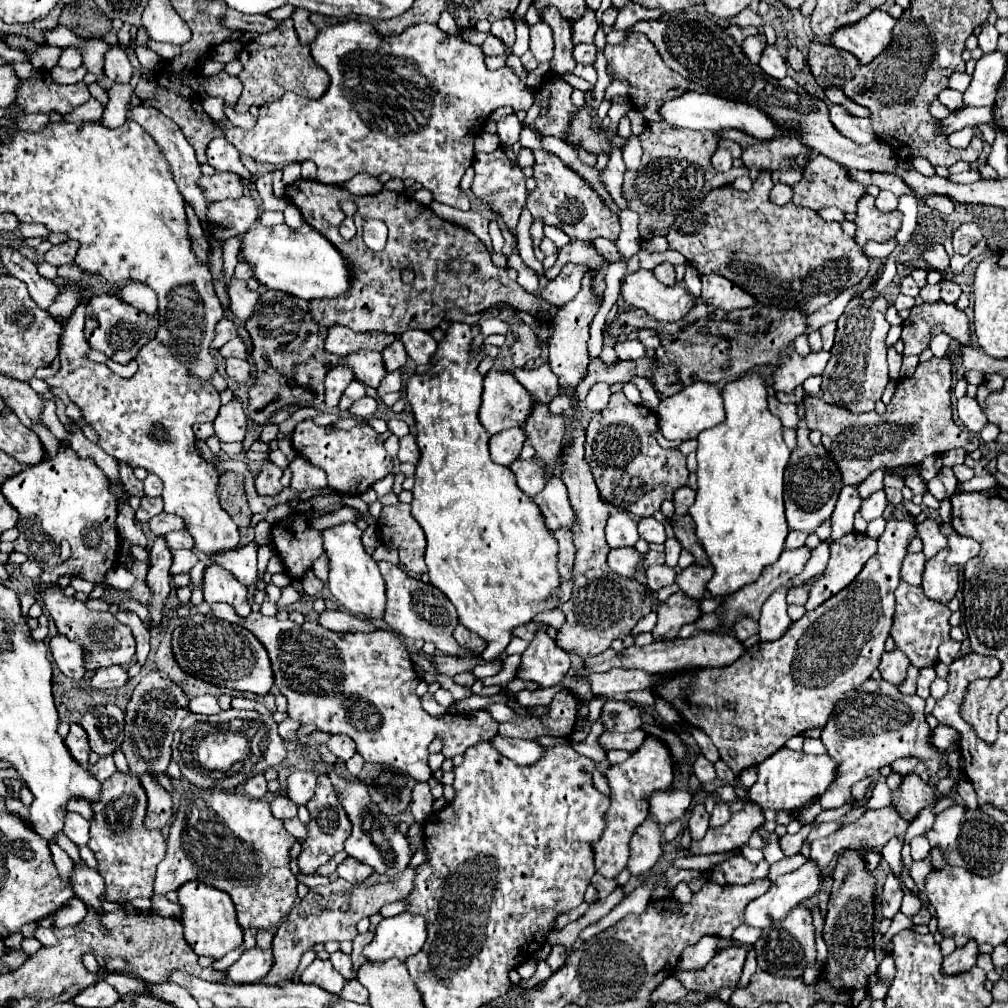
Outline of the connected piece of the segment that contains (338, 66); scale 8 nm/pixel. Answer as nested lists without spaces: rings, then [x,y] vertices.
[[[347,20],[347,22],[341,22],[341,24],[335,24],[335,26],[329,26],[325,30],[319,32],[319,36],[313,40],[311,44],[311,54],[313,59],[324,70],[327,70],[327,74],[331,76],[331,84],[327,88],[327,92],[319,98],[319,100],[309,100],[309,98],[301,98],[297,94],[291,94],[291,92],[285,92],[283,98],[271,102],[271,104],[265,104],[259,108],[259,120],[257,120],[257,126],[251,128],[251,130],[243,130],[243,128],[237,128],[237,126],[231,126],[227,120],[219,120],[217,124],[221,124],[225,128],[225,136],[227,140],[243,154],[243,156],[251,156],[253,160],[257,162],[269,162],[269,164],[275,164],[275,166],[285,166],[285,164],[291,164],[291,162],[303,162],[303,160],[313,160],[317,164],[317,180],[321,180],[323,184],[343,184],[347,182],[349,178],[353,178],[355,174],[359,172],[367,172],[371,176],[379,176],[381,172],[389,172],[391,176],[395,178],[413,178],[415,182],[423,184],[423,188],[429,190],[433,194],[433,200],[437,202],[443,202],[443,204],[449,204],[453,208],[459,208],[459,210],[469,210],[469,198],[467,194],[459,188],[459,180],[461,176],[465,174],[465,170],[473,164],[473,158],[475,158],[475,150],[473,150],[473,144],[475,144],[475,138],[481,134],[483,130],[483,124],[485,124],[485,118],[491,116],[491,112],[495,112],[497,108],[501,106],[511,106],[515,112],[519,110],[529,110],[531,104],[533,104],[533,94],[529,92],[529,88],[525,86],[525,82],[521,82],[521,78],[509,68],[509,66],[503,66],[495,72],[491,72],[487,66],[485,66],[485,54],[481,52],[481,46],[475,46],[475,44],[469,44],[465,42],[461,36],[451,36],[451,34],[445,34],[443,30],[437,28],[437,24],[429,24],[429,22],[423,22],[423,24],[411,24],[405,28],[403,34],[399,36],[381,36],[369,22],[357,22],[357,20]]]

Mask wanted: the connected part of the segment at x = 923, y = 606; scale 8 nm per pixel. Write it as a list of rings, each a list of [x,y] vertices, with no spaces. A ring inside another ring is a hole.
[[[901,582],[897,586],[895,592],[897,598],[897,612],[895,612],[895,622],[891,628],[891,636],[897,644],[897,648],[911,660],[913,666],[917,668],[925,668],[925,666],[935,666],[939,662],[937,656],[937,648],[949,640],[949,618],[951,618],[951,610],[941,604],[941,602],[933,602],[923,594],[921,586],[911,586],[907,582]]]

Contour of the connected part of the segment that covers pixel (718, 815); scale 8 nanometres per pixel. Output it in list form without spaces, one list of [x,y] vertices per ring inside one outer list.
[[[717,800],[715,810],[711,812],[711,826],[723,826],[723,824],[729,822],[729,818],[731,818],[729,804],[723,802],[723,800]]]

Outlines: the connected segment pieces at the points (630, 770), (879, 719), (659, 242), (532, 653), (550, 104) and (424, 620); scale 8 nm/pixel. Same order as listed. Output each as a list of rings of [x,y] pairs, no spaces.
[[[647,736],[643,746],[629,756],[623,764],[613,764],[607,770],[607,782],[611,788],[611,808],[607,812],[607,828],[601,840],[593,846],[595,868],[605,878],[615,880],[629,860],[629,838],[633,830],[649,816],[649,796],[653,790],[669,790],[675,776],[675,762],[671,750],[657,736]]]
[[[867,680],[861,688],[849,692],[849,696],[837,704],[833,716],[821,731],[820,739],[827,754],[837,762],[835,780],[821,796],[821,806],[839,808],[847,804],[853,798],[851,786],[855,782],[873,776],[887,764],[893,764],[895,758],[915,756],[925,762],[931,772],[937,772],[941,756],[927,746],[929,726],[923,708],[925,700],[919,696],[901,696],[901,692],[885,680]]]
[[[653,238],[649,242],[641,242],[641,248],[647,250],[647,252],[665,252],[669,248],[669,244],[665,242],[665,238]]]
[[[541,628],[535,640],[521,654],[517,678],[547,688],[559,684],[567,676],[569,668],[571,660],[567,652],[561,652],[561,648],[557,648],[557,644],[545,636],[545,628]]]
[[[565,80],[545,84],[547,88],[539,88],[539,92],[535,94],[543,104],[543,110],[535,120],[535,126],[543,136],[551,134],[557,138],[565,138],[571,114],[577,110],[571,102],[573,88]]]
[[[379,562],[379,568],[381,568],[381,576],[387,584],[387,606],[385,606],[385,622],[389,624],[391,630],[399,632],[401,636],[417,642],[417,640],[423,640],[423,642],[433,642],[437,646],[437,650],[441,650],[443,654],[449,654],[449,656],[461,656],[461,658],[477,658],[479,664],[473,668],[473,674],[477,678],[485,678],[485,676],[495,676],[497,672],[501,672],[503,668],[503,660],[493,660],[493,662],[487,662],[481,658],[481,654],[475,654],[473,650],[469,648],[461,648],[455,638],[453,638],[453,630],[455,626],[459,624],[457,620],[457,610],[455,606],[447,600],[447,596],[435,588],[433,584],[425,584],[421,582],[419,578],[413,578],[409,576],[401,566],[397,564],[391,564],[391,562]]]

